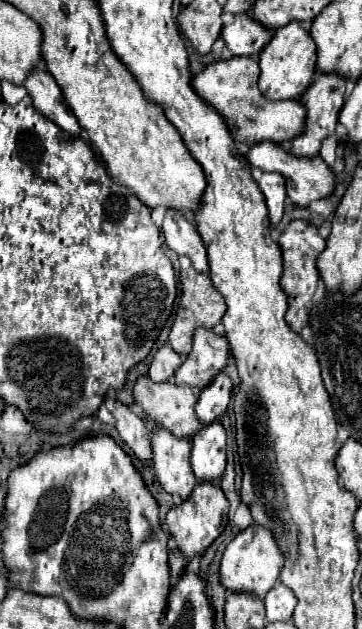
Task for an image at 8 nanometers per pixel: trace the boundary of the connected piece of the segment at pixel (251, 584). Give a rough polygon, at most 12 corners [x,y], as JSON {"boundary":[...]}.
{"boundary":[[252,523],[224,549],[220,581],[264,597],[284,557]]}

